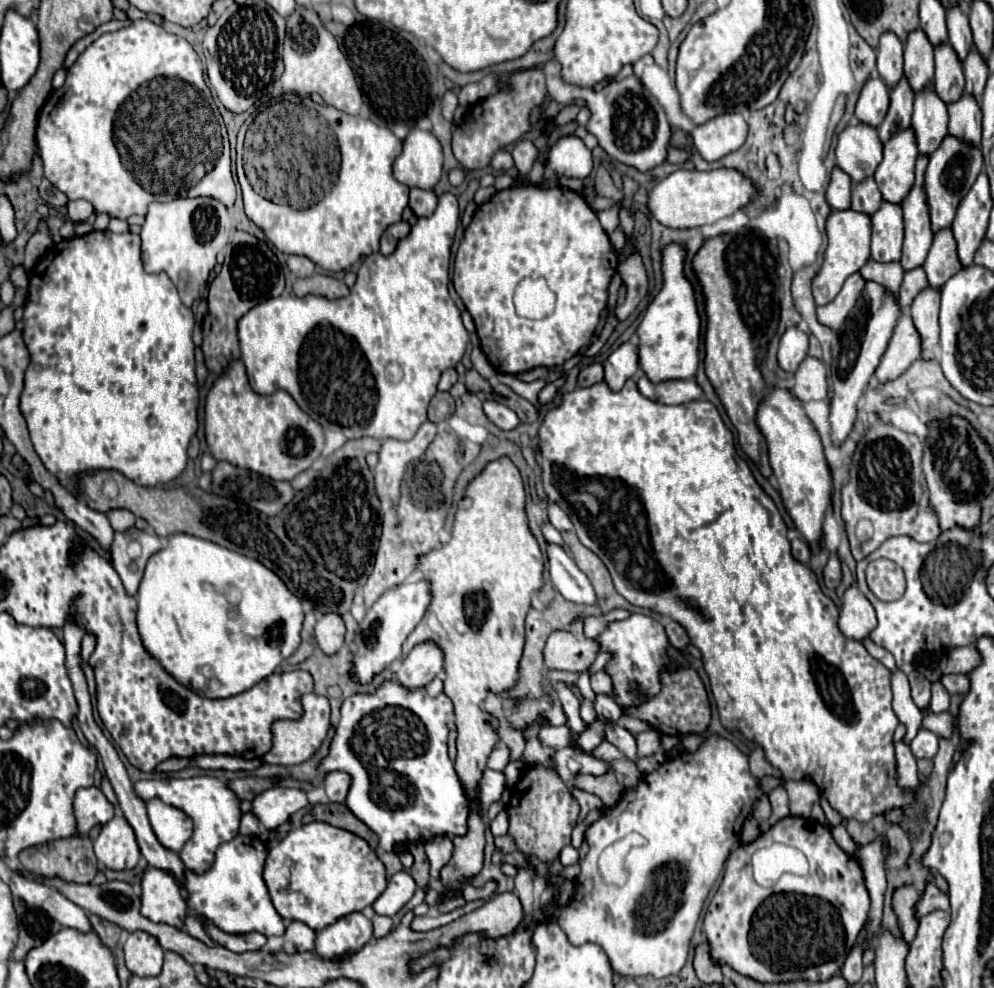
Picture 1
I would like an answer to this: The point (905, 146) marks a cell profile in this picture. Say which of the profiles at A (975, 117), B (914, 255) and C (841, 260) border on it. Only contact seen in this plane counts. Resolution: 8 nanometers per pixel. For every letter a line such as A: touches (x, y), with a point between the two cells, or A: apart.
A: apart
B: touches (914, 181)
C: apart

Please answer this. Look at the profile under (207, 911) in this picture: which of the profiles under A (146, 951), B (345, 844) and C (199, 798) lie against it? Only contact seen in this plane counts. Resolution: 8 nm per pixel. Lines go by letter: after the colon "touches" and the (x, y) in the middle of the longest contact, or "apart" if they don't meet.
A: apart
B: touches (268, 891)
C: touches (214, 858)

